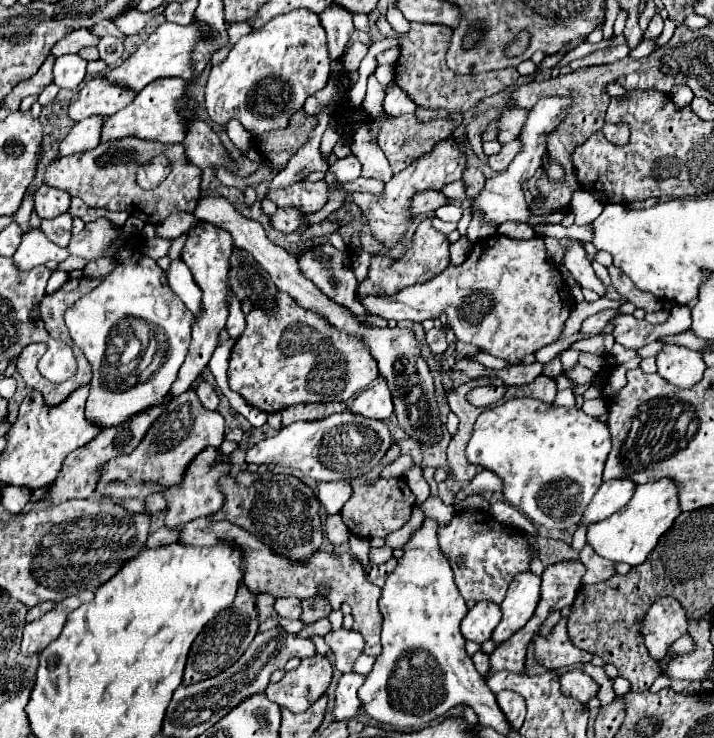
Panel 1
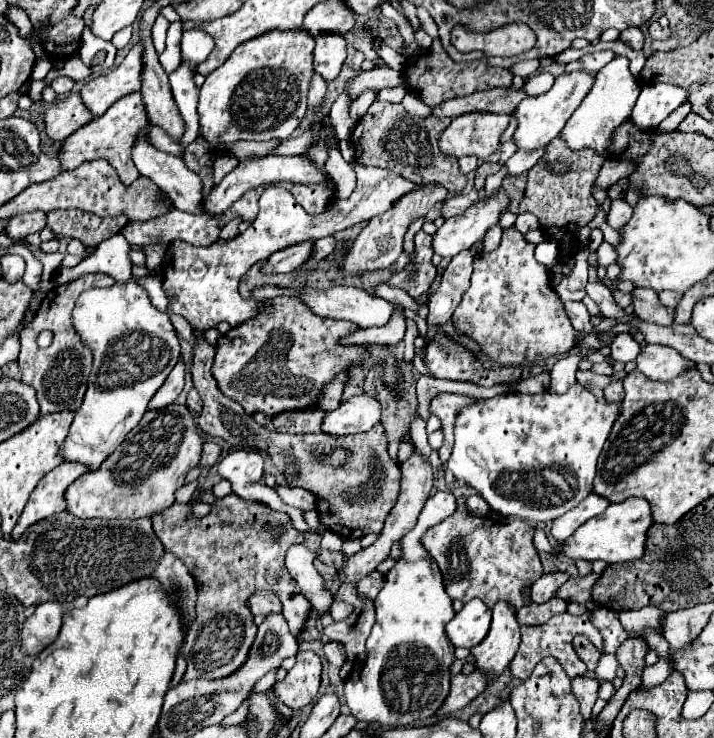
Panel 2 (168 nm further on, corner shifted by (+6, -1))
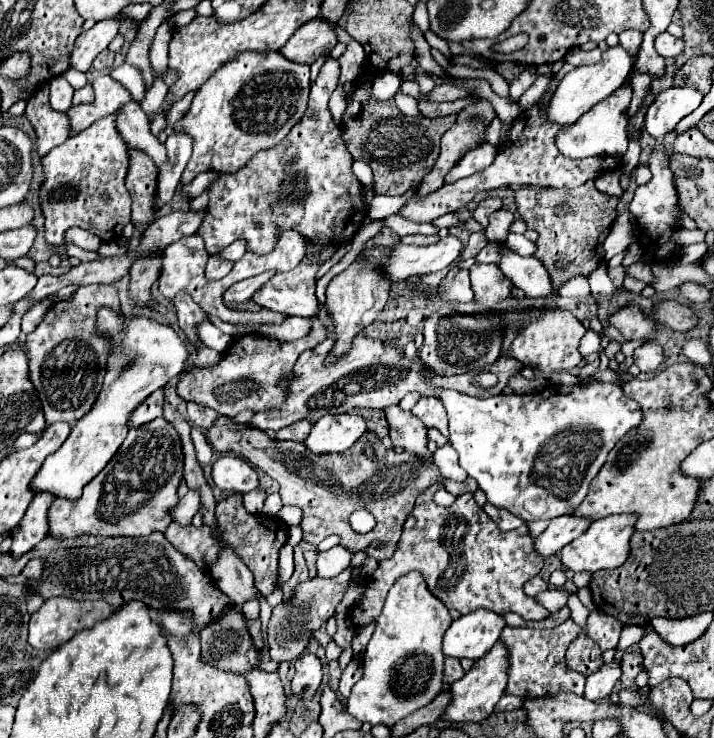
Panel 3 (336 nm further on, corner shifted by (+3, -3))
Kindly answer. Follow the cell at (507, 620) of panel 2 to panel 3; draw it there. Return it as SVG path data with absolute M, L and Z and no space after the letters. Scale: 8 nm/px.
M499 639L487 655L483 655L481 659L477 659L473 663L473 667L465 673L463 679L459 679L457 683L451 685L453 701L445 709L443 719L449 719L449 721L481 721L487 715L491 715L497 701L503 697L503 691L507 687L507 665L509 665L507 647L503 647L503 639Z

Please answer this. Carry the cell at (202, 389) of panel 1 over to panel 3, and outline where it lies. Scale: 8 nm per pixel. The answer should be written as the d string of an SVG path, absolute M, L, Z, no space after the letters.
M187 403L187 417L193 425L207 429L215 419L217 419L217 411L211 411L209 407L203 407L199 403Z

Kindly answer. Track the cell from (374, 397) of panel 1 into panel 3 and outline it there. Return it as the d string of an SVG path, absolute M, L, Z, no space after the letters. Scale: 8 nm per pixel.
M325 415L313 425L309 437L305 439L305 445L313 453L339 453L347 451L365 431L367 419L363 415Z

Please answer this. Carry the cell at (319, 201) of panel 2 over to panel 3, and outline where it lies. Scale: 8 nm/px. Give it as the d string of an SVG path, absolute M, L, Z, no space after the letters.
M327 57L325 65L321 67L319 77L311 85L309 107L303 119L291 129L291 133L277 147L257 153L243 169L235 173L225 173L223 177L219 177L219 181L215 181L208 187L209 213L197 231L197 235L201 235L205 241L207 253L219 253L241 237L247 241L247 249L257 251L257 253L267 253L275 245L279 227L295 229L303 237L307 237L311 241L307 253L313 253L319 249L319 245L327 241L335 241L335 243L347 241L357 233L357 229L361 229L363 217L367 215L367 207L361 199L361 183L351 171L353 157L341 143L339 139L341 129L333 121L327 107L327 101L331 93L337 89L337 83L339 83L339 63Z

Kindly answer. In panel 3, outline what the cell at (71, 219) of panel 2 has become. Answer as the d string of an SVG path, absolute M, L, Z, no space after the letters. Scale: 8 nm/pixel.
M107 115L95 121L43 157L47 175L41 185L45 239L55 247L63 243L63 233L75 225L95 233L101 241L119 241L123 227L131 221L131 197L125 189L129 149L115 127L115 119L117 115Z

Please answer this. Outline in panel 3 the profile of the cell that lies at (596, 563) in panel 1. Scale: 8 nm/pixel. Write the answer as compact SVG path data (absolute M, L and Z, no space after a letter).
M547 589L547 591L543 591L543 593L539 593L535 599L549 611L549 613L555 613L555 611L559 611L561 607L565 607L567 605L567 599L569 599L569 591L565 591L565 589Z

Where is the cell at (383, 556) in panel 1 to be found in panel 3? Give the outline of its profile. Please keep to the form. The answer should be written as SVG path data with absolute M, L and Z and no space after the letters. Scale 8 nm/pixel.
M335 545L327 551L321 551L317 557L317 575L319 577L339 575L347 567L347 563L351 563L351 557L353 557L353 553L341 545Z

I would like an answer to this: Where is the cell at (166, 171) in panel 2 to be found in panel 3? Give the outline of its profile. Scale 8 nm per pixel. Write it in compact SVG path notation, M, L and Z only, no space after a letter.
M129 101L121 107L121 115L117 117L117 131L123 135L125 143L131 149L149 155L157 167L167 161L165 145L151 133L149 117L135 101Z

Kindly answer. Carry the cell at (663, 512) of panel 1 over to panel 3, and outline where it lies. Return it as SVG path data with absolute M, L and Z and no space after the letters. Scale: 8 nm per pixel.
M627 513L627 515L607 515L603 519L597 519L591 523L591 527L577 537L575 541L571 541L567 547L561 549L559 557L563 567L571 569L571 571L599 571L599 569L617 569L627 561L627 555L631 553L631 535L635 533L635 513Z

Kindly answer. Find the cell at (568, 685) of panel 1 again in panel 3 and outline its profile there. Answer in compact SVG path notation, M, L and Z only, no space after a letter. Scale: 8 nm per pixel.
M609 663L609 665L603 665L597 673L589 675L587 677L587 683L585 683L585 697L591 699L591 701L599 701L599 699L605 699L611 695L615 683L619 681L621 677L621 669L617 663Z

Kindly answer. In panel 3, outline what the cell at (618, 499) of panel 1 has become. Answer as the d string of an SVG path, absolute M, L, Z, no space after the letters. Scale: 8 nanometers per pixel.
M561 515L561 517L551 519L549 527L535 541L537 553L543 557L557 555L567 543L571 543L573 539L583 535L583 531L587 531L589 523L591 523L591 519L577 517L577 515Z

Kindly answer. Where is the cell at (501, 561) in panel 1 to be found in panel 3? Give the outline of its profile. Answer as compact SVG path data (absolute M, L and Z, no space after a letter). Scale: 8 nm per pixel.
M471 493L459 495L451 507L439 507L433 501L423 503L411 511L403 525L401 539L395 555L379 563L379 569L367 579L367 591L363 601L351 611L355 625L367 625L377 619L383 601L401 575L409 571L421 571L427 587L439 597L447 609L457 609L461 615L479 607L505 615L509 611L519 613L523 619L545 619L551 613L539 607L533 597L525 595L523 585L535 577L543 567L543 557L533 549L533 539L527 525L513 531L501 531L481 507L475 505Z

